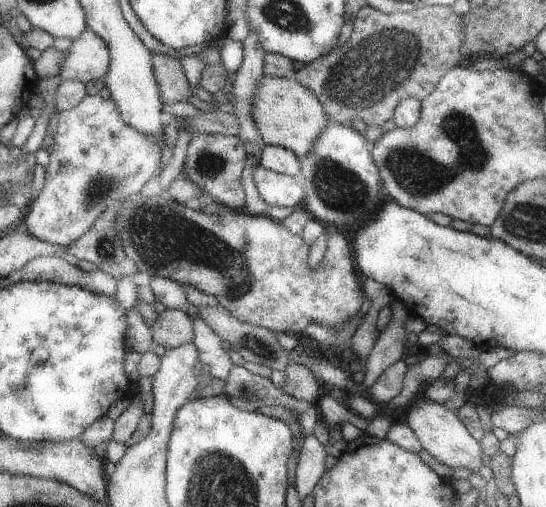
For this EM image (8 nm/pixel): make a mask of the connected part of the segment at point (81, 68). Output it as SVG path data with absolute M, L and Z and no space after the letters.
M88 29L81 38L74 40L64 61L61 77L63 81L79 80L89 83L100 79L105 82L112 63L111 49L103 36Z

